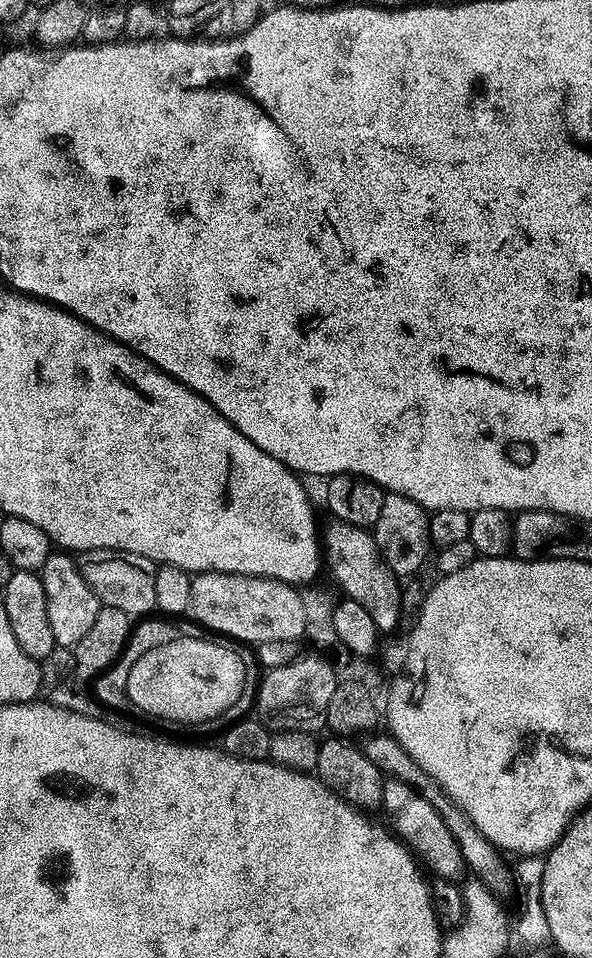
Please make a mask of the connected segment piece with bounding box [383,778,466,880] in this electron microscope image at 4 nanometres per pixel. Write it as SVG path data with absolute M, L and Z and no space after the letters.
M387 779L384 783L383 807L387 809L393 804L395 835L422 864L424 862L435 873L435 877L456 880L462 872L465 873L463 854L457 841L446 828L443 818L421 794L404 782Z

